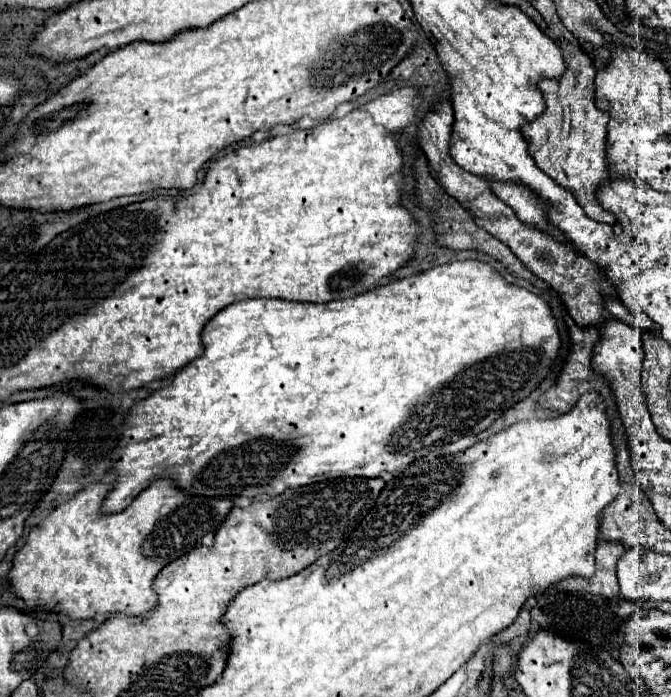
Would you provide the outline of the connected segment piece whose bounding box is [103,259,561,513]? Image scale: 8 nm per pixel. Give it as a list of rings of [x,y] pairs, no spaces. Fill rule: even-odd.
[[[467,259],[467,261],[453,261],[453,263],[445,263],[445,265],[439,265],[439,267],[433,267],[433,269],[427,269],[423,273],[417,273],[417,275],[411,275],[411,277],[405,277],[405,279],[395,279],[387,285],[381,285],[381,287],[375,287],[363,295],[355,295],[351,299],[341,299],[341,301],[329,301],[329,303],[297,303],[297,301],[287,301],[287,299],[245,299],[245,301],[237,301],[229,307],[225,307],[217,317],[213,317],[205,329],[203,329],[203,343],[205,343],[205,351],[201,357],[197,357],[193,363],[189,363],[187,367],[183,367],[171,381],[169,387],[163,387],[161,391],[155,391],[153,395],[149,395],[147,399],[139,401],[131,413],[127,415],[127,423],[123,425],[123,439],[119,441],[119,451],[115,451],[113,459],[113,467],[117,469],[117,481],[115,481],[115,489],[105,497],[103,501],[103,513],[117,513],[117,511],[123,511],[143,489],[147,489],[153,481],[157,479],[165,479],[165,477],[173,477],[179,487],[183,487],[187,493],[191,495],[205,495],[205,497],[239,497],[239,495],[245,495],[245,497],[257,497],[257,495],[279,495],[283,493],[285,489],[289,487],[303,487],[303,485],[311,485],[311,483],[319,483],[319,481],[327,481],[327,479],[333,479],[333,477],[379,477],[381,471],[395,471],[395,469],[401,469],[401,467],[407,467],[409,463],[429,455],[431,451],[439,451],[443,445],[447,443],[453,443],[453,441],[459,441],[461,437],[465,435],[473,435],[473,433],[479,433],[483,429],[487,429],[497,417],[501,417],[509,407],[513,407],[515,403],[523,401],[525,397],[529,397],[537,387],[539,383],[551,373],[553,365],[555,365],[555,359],[559,357],[559,349],[561,349],[561,335],[559,335],[559,329],[555,325],[555,315],[549,307],[549,303],[537,295],[537,293],[529,293],[525,287],[517,287],[513,283],[507,283],[503,279],[503,275],[499,271],[495,271],[491,265],[479,261],[479,259]]]

